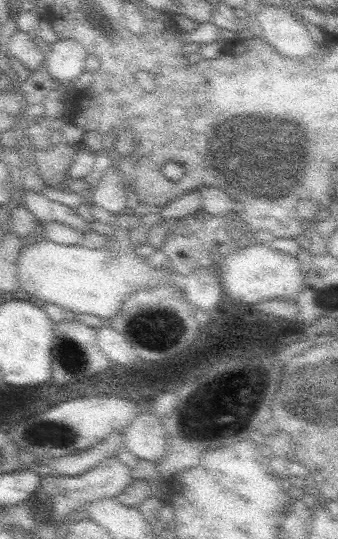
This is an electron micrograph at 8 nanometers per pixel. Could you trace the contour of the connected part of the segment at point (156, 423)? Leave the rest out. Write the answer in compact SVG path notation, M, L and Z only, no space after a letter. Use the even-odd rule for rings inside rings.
M140 413L124 430L123 450L128 450L143 460L151 463L159 462L167 452L169 439L163 428L162 417L155 417L149 413Z

